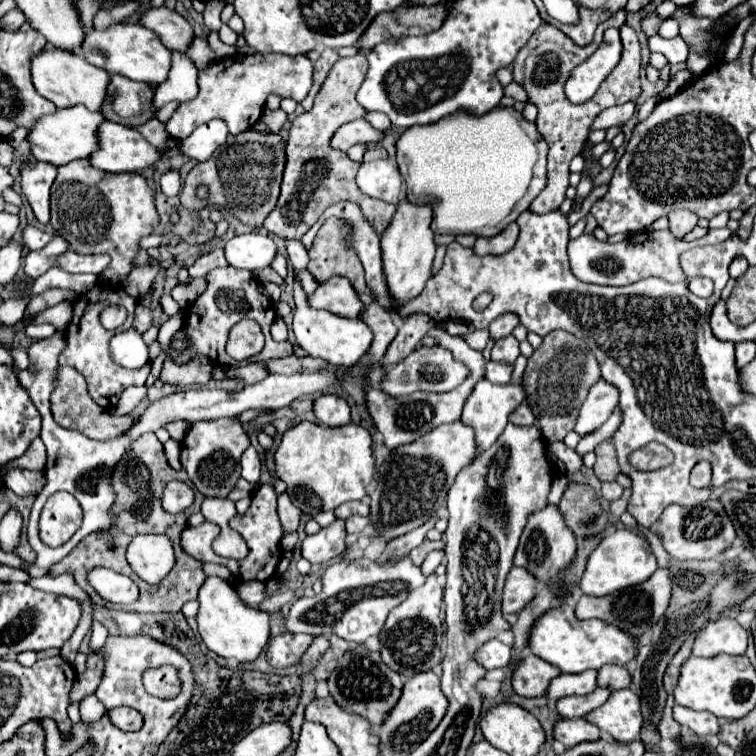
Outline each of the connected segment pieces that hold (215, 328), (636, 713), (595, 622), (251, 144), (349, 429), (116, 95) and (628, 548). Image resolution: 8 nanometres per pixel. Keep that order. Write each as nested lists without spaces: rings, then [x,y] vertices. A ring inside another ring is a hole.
[[[224,267],[224,269],[216,269],[208,273],[208,287],[206,291],[188,307],[186,311],[186,339],[192,341],[192,345],[198,349],[198,353],[206,355],[210,361],[216,361],[218,365],[238,365],[240,361],[232,359],[226,353],[226,341],[228,341],[228,333],[230,329],[236,325],[236,321],[240,319],[254,319],[258,321],[258,325],[262,327],[264,335],[266,335],[266,347],[260,355],[254,357],[254,361],[266,361],[266,359],[276,359],[276,357],[286,357],[286,355],[294,355],[294,347],[290,341],[284,343],[276,343],[270,337],[270,325],[276,319],[276,309],[274,303],[260,293],[258,283],[254,279],[254,275],[250,271],[244,269],[234,269],[234,267]]]
[[[630,689],[612,691],[604,705],[586,715],[586,721],[594,723],[600,731],[612,735],[616,741],[630,743],[638,739],[642,727],[640,699],[636,699]]]
[[[554,607],[544,613],[536,627],[532,629],[530,649],[534,655],[556,665],[562,673],[582,673],[586,669],[600,669],[602,665],[626,665],[636,655],[636,637],[628,635],[616,625],[610,625],[602,619],[576,619],[572,607]]]
[[[248,129],[236,137],[230,135],[228,141],[218,147],[208,161],[196,163],[196,167],[188,173],[186,185],[180,193],[182,205],[190,209],[214,205],[226,209],[248,227],[260,227],[268,213],[276,207],[280,195],[280,183],[286,165],[284,147],[286,145],[278,133],[260,133],[256,129]],[[200,183],[206,183],[210,187],[208,201],[200,201],[194,193]]]
[[[300,421],[288,429],[276,451],[276,475],[288,485],[290,501],[306,515],[320,511],[334,511],[346,501],[360,501],[366,497],[366,487],[374,477],[372,437],[356,423],[338,429]]]
[[[122,75],[110,77],[108,99],[104,103],[104,117],[120,125],[138,127],[156,117],[154,87],[138,83]]]
[[[616,529],[614,533],[604,537],[602,543],[588,557],[588,565],[580,581],[580,589],[586,595],[596,595],[596,597],[608,595],[612,591],[644,583],[656,569],[658,569],[656,557],[648,541],[630,529]]]

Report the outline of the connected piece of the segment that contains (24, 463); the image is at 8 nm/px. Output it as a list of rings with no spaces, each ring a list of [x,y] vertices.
[[[38,437],[22,457],[14,459],[4,469],[8,469],[8,467],[24,467],[24,469],[30,469],[30,471],[42,471],[44,465],[46,465],[46,447],[44,447],[42,439]]]

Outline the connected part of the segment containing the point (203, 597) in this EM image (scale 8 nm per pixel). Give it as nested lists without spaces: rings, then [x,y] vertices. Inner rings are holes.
[[[208,577],[198,593],[200,611],[198,611],[198,633],[206,647],[224,659],[234,659],[238,663],[250,663],[260,657],[262,649],[268,643],[268,615],[260,609],[248,609],[228,581],[220,577]]]

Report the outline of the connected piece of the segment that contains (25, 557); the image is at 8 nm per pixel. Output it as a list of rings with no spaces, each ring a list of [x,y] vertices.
[[[26,535],[20,539],[20,545],[12,551],[14,555],[18,555],[24,563],[28,563],[28,565],[32,565],[34,563],[34,551],[28,547],[28,541],[26,541]]]

